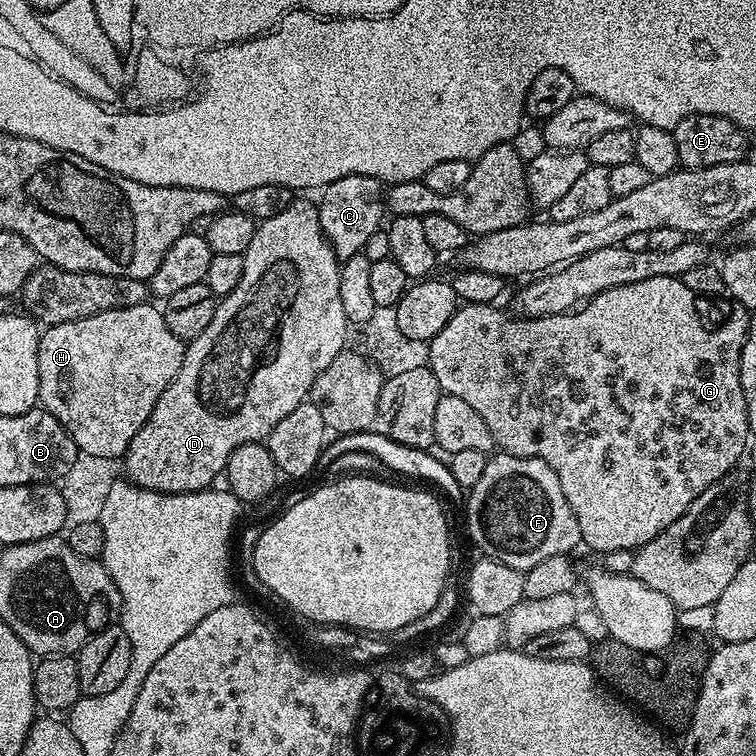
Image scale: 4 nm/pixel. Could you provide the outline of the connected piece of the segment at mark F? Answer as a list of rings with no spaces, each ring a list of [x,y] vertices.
[[[499,455],[488,459],[486,470],[482,470],[482,478],[478,478],[467,493],[468,536],[484,551],[481,553],[489,560],[497,560],[525,573],[546,558],[568,556],[576,547],[581,547],[578,518],[574,518],[574,510],[570,502],[566,502],[566,494],[562,494],[558,474],[554,474],[546,462],[533,456]]]

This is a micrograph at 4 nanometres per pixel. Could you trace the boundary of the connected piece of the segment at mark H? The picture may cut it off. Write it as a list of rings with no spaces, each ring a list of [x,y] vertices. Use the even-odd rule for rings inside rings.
[[[149,302],[138,306],[126,306],[126,310],[106,310],[102,314],[94,314],[90,318],[78,318],[74,322],[54,324],[41,331],[38,342],[38,394],[40,395],[38,404],[50,414],[54,414],[54,418],[58,418],[58,422],[70,434],[70,438],[81,453],[119,461],[123,457],[124,451],[130,446],[134,434],[138,434],[138,430],[142,430],[146,418],[150,418],[150,410],[154,410],[154,402],[158,402],[158,398],[162,398],[162,390],[166,390],[166,386],[170,386],[170,382],[182,366],[185,341],[179,340],[170,331],[170,326],[166,326],[164,321],[163,311],[157,305],[155,308],[154,304]]]

